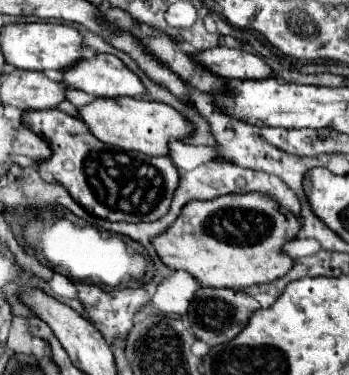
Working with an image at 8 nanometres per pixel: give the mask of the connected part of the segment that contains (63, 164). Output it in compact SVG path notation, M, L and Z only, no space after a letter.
M52 108L52 110L34 110L28 112L22 122L36 132L40 138L44 138L48 142L48 146L52 148L52 158L46 164L38 164L42 172L50 172L58 182L64 184L64 188L70 192L70 196L84 206L86 212L90 212L96 218L104 218L110 222L154 222L160 220L164 214L168 214L174 192L178 188L178 170L176 166L170 162L170 158L154 158L154 156L146 156L134 150L122 150L100 142L98 138L94 138L94 134L88 130L88 126L74 116L68 116L66 112Z

